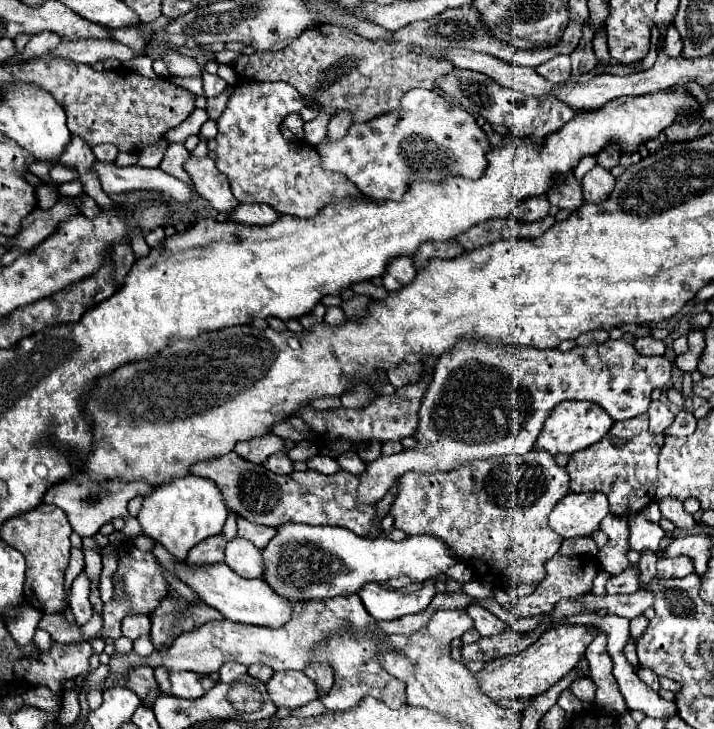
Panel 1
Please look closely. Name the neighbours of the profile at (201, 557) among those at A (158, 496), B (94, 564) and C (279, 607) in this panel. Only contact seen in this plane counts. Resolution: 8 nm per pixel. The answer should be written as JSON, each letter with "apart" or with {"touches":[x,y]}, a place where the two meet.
{"A":{"touches":[200,541]},"B":"apart","C":{"touches":[203,564]}}

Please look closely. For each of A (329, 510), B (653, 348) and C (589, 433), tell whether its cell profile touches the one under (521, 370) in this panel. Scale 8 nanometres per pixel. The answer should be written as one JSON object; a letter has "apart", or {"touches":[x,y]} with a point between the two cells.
{"A":{"touches":[357,495]},"B":{"touches":[645,355]},"C":{"touches":[572,400]}}

